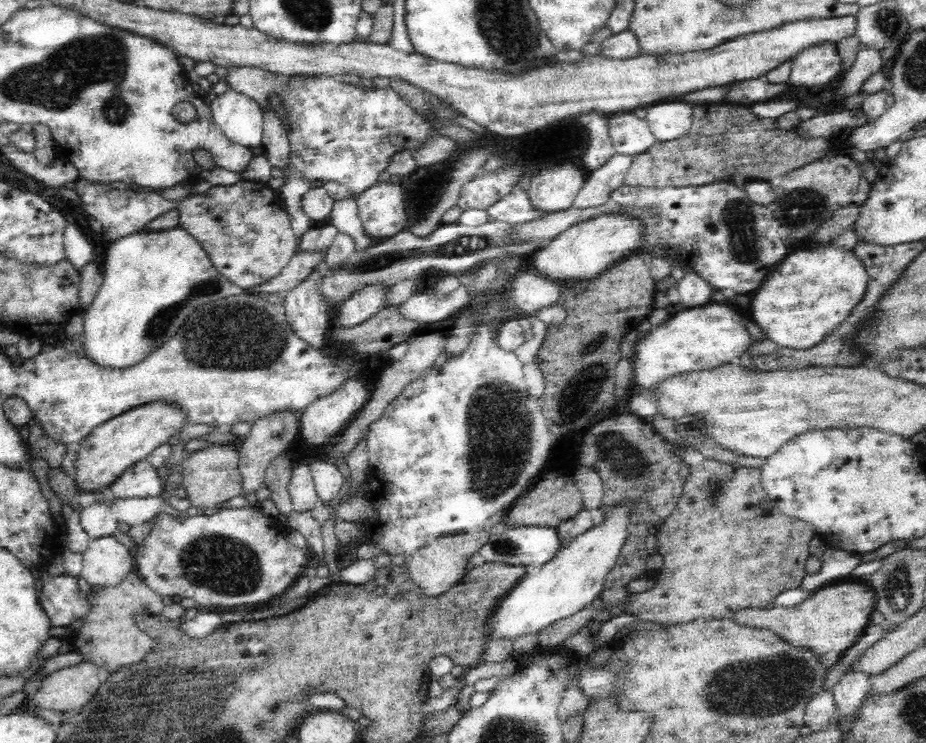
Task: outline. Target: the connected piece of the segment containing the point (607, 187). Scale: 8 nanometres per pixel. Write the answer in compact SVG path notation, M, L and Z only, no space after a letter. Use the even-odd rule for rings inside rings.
M616 153L598 171L586 173L584 184L572 202L573 206L589 209L608 202L610 191L624 184L624 176L630 164L631 156Z

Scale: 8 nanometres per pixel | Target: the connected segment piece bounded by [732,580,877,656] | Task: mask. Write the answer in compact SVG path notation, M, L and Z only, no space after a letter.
M841 580L813 591L810 597L786 608L746 608L738 610L732 620L738 626L752 626L774 631L787 644L810 649L819 656L828 652L843 654L864 634L871 623L872 611L877 608L876 593L867 582Z

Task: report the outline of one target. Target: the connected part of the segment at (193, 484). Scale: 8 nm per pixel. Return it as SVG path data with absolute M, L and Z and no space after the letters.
M214 443L207 448L190 452L188 457L183 458L181 463L181 485L186 489L186 498L191 501L191 506L194 506L197 510L202 509L203 513L199 514L216 512L215 506L234 498L234 496L243 494L243 477L239 469L239 458L238 449L231 443Z

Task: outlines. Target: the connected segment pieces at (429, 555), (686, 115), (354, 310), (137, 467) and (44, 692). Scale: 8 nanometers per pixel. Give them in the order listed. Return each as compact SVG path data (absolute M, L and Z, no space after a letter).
M482 528L474 534L458 534L450 538L438 538L438 542L427 542L424 550L419 550L405 558L404 565L415 585L423 594L435 597L445 593L451 586L460 582L466 572L466 564L474 552L479 552L480 546L486 544L490 536L490 528Z
M658 102L646 106L645 121L656 141L665 142L688 134L693 123L692 104L684 102Z
M368 285L352 293L340 305L340 316L333 318L335 326L352 328L378 314L386 308L386 292L389 288L382 285Z
M144 458L133 464L110 486L112 498L154 498L162 489L156 468Z
M92 662L66 666L47 675L32 699L41 709L76 712L94 698L99 686L110 675L108 670Z

